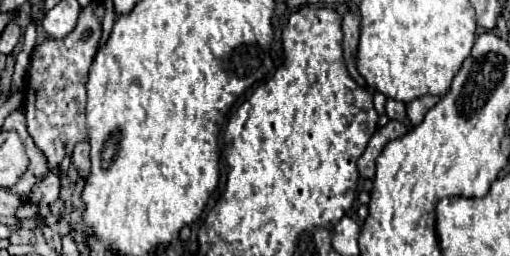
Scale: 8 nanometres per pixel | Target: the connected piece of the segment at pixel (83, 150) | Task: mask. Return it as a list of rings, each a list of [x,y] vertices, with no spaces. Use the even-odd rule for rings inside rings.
[[[83,140],[83,142],[77,142],[73,150],[73,164],[77,166],[79,174],[81,176],[87,176],[87,168],[89,168],[89,160],[87,160],[87,148],[89,148],[89,140]]]

